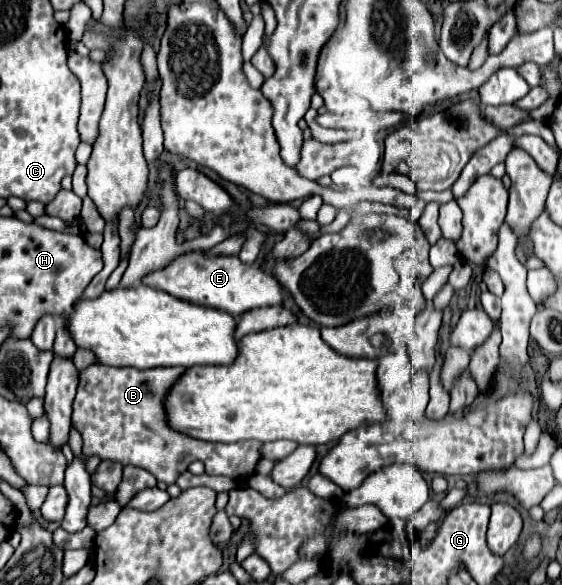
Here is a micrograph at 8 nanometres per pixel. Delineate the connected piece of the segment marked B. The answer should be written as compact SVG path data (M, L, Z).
M90 364L80 370L78 394L74 398L72 426L84 440L84 456L98 456L100 460L120 462L122 466L140 466L166 484L174 484L176 478L194 462L200 460L208 474L230 476L244 480L254 474L256 462L260 460L260 442L236 442L236 444L214 444L188 438L174 432L166 424L164 396L170 384L184 372L184 368L112 368L104 364Z

